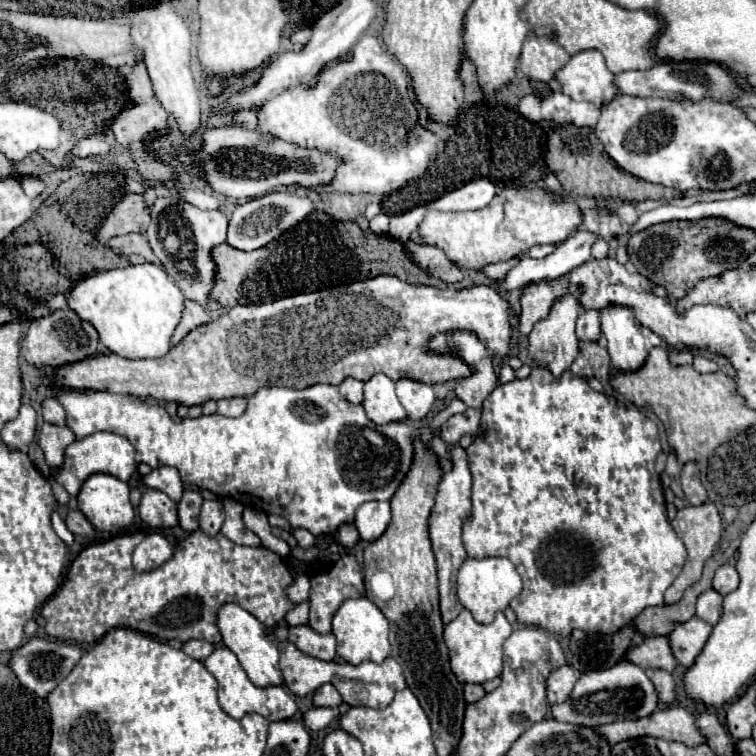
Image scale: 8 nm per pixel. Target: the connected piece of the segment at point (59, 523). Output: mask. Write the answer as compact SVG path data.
M58 504L54 506L54 512L52 512L52 526L54 526L54 530L56 530L56 534L70 546L72 542L74 542L74 534L66 528L66 522L64 522L64 518L60 516L60 510L58 510Z

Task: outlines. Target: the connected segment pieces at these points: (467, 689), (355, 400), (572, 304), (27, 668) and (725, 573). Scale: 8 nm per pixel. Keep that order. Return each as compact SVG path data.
M466 684L464 686L464 698L466 698L468 704L472 704L476 700L482 700L484 696L486 696L486 692L484 692L484 688L480 684Z
M344 378L340 384L338 384L338 390L340 394L352 402L352 404L360 404L362 402L362 382L356 380L356 378Z
M572 292L572 296L564 296L564 300L556 300L548 320L538 322L528 336L528 352L530 352L528 356L538 366L548 368L556 378L560 378L562 372L570 368L570 364L578 354L578 338L574 334L574 324L580 314L580 300L576 300L576 296L580 296L580 292Z
M34 636L24 646L16 648L12 652L8 666L14 670L14 674L18 676L20 684L24 688L28 688L30 692L34 692L40 698L46 698L72 672L72 668L78 664L82 654L84 654L84 650L76 644L62 642L62 640L56 640L56 638L46 638L46 636L44 638Z
M730 564L720 566L720 568L716 570L716 574L714 574L714 580L712 580L712 588L714 588L718 594L722 594L722 596L734 592L734 590L738 588L738 584L740 584L738 572L736 572L736 568L730 566Z

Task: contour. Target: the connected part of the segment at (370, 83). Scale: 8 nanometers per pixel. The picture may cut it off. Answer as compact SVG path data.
M362 36L354 48L354 54L346 62L336 62L334 68L326 68L318 76L318 84L292 88L270 100L258 116L260 132L268 132L292 144L304 144L306 148L320 148L332 152L332 156L344 158L336 178L328 186L314 188L316 192L350 192L350 194L390 194L402 188L408 180L418 178L428 168L428 154L436 146L436 136L424 130L418 122L418 112L406 90L406 70L390 56L378 38Z

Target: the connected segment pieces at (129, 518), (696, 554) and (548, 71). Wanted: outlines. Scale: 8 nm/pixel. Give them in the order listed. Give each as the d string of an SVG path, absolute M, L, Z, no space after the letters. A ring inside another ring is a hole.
M92 474L78 492L78 508L100 532L116 532L134 522L128 484L110 474Z
M704 502L700 506L684 506L682 510L678 510L676 518L672 520L672 528L676 530L676 534L682 538L686 550L688 550L688 558L686 564L682 568L682 572L678 574L678 578L672 582L672 586L664 592L664 600L666 604L674 604L676 600L680 600L680 596L684 594L684 590L688 586L692 586L696 580L700 580L702 574L702 566L704 562L714 554L714 548L720 542L720 534L722 534L722 520L718 514L718 508L712 502Z
M530 34L524 42L520 56L520 72L528 80L550 82L558 68L570 60L570 54L560 48L552 38L536 38Z

